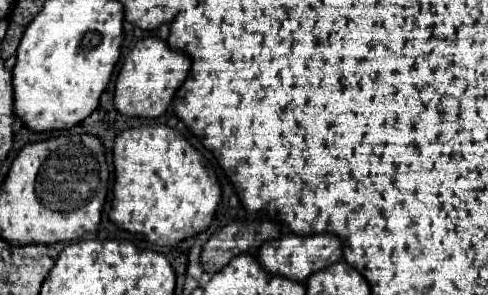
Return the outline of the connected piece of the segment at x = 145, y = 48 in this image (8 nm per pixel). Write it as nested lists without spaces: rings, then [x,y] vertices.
[[[145,37],[139,39],[123,61],[117,83],[115,83],[115,107],[119,113],[127,117],[159,117],[169,107],[177,87],[185,81],[191,67],[191,59],[179,49],[173,49],[161,37]]]

